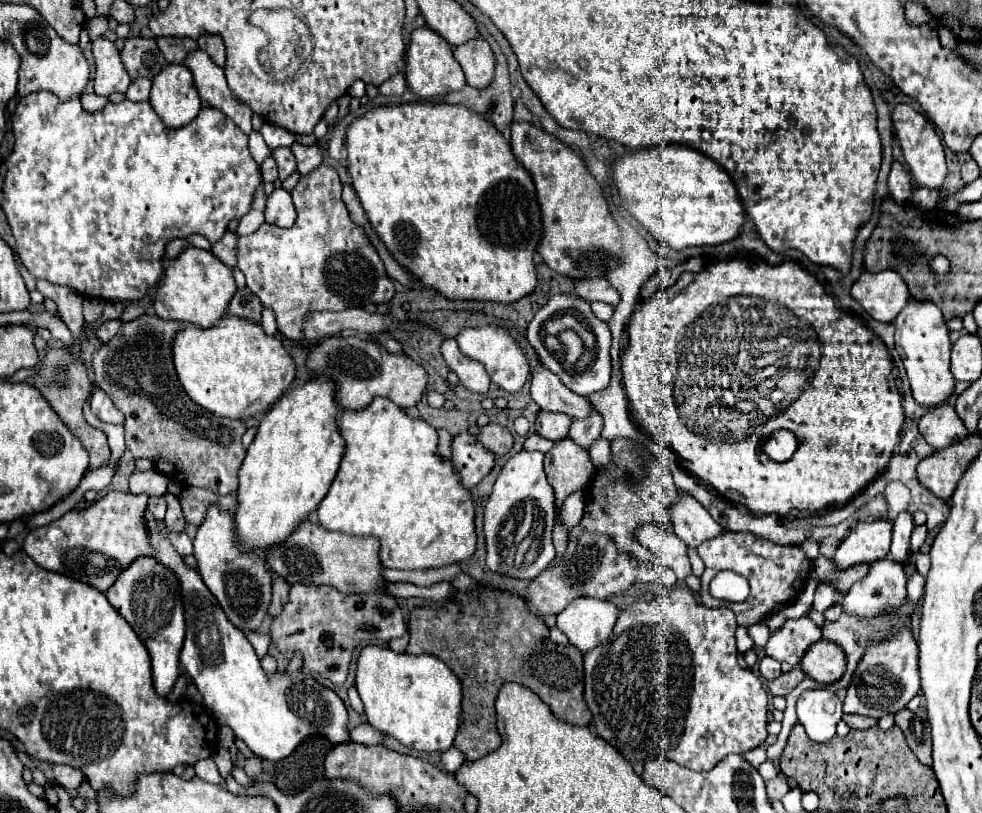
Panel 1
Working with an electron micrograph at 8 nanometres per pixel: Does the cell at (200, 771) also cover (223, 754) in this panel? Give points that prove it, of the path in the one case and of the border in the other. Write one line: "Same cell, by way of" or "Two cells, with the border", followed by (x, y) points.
Two cells, with the border (212, 758), (213, 761), (215, 761), (215, 763), (217, 764), (217, 769), (221, 772), (221, 775), (224, 778)

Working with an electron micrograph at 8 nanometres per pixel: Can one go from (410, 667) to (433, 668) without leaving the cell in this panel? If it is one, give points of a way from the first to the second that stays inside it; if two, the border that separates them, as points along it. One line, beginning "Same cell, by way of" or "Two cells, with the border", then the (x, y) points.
Same cell, by way of (422, 669)

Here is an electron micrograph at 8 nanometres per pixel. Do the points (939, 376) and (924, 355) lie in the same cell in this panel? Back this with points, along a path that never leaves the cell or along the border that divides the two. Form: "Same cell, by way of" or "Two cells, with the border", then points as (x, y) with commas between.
Same cell, by way of (936, 363)

